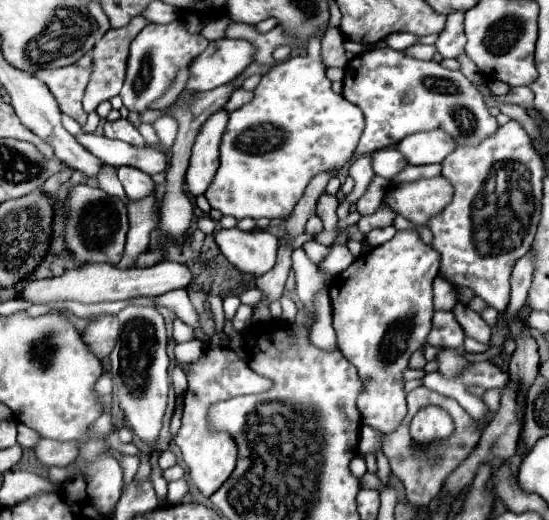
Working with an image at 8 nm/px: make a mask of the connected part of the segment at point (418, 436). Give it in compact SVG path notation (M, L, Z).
M435 406L421 408L411 422L411 436L417 442L447 438L451 432L453 432L453 420L449 412L443 412L443 408Z

